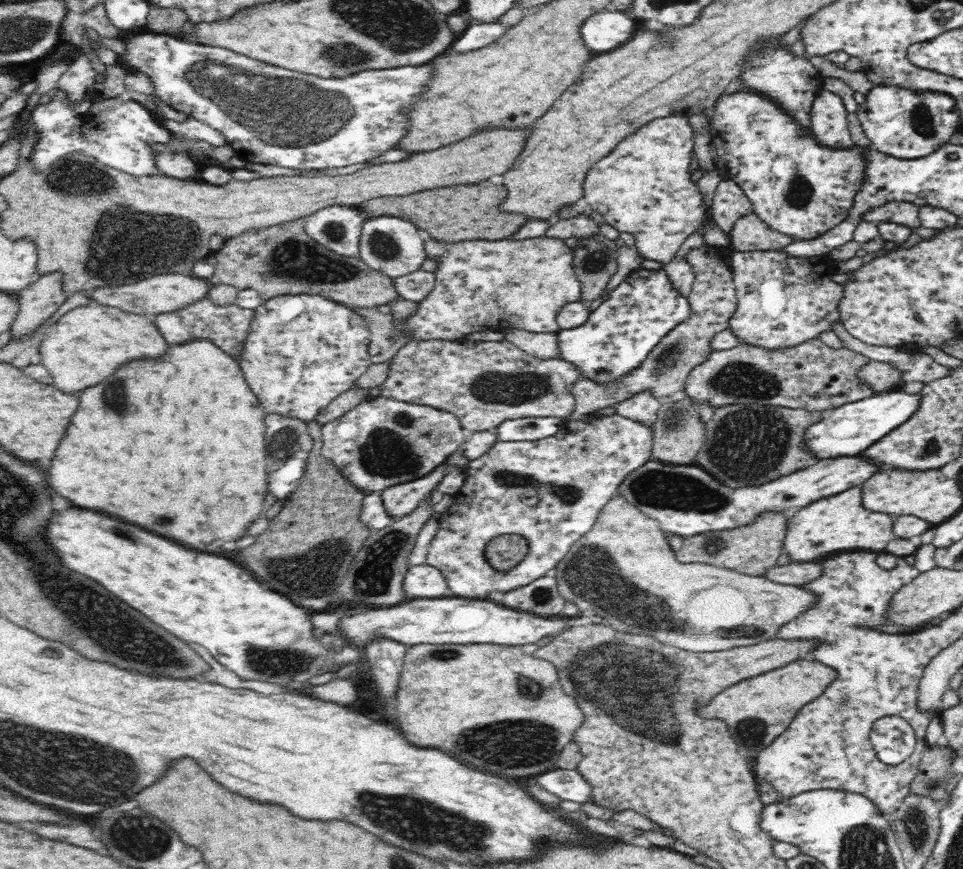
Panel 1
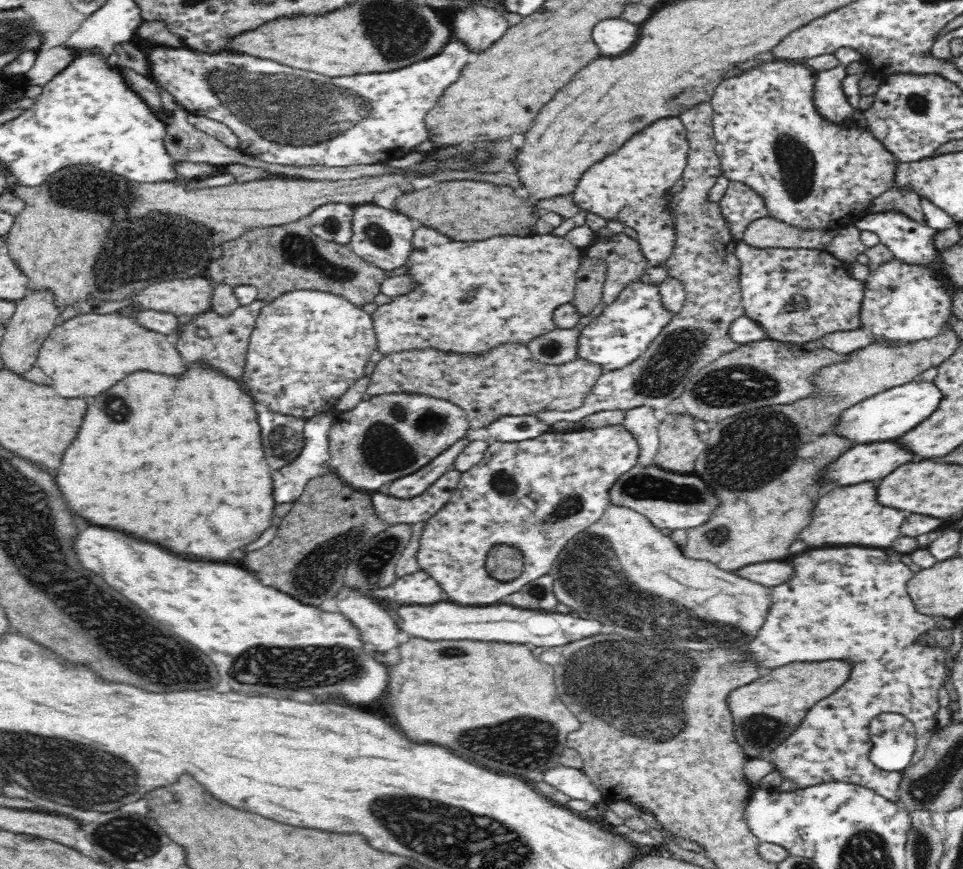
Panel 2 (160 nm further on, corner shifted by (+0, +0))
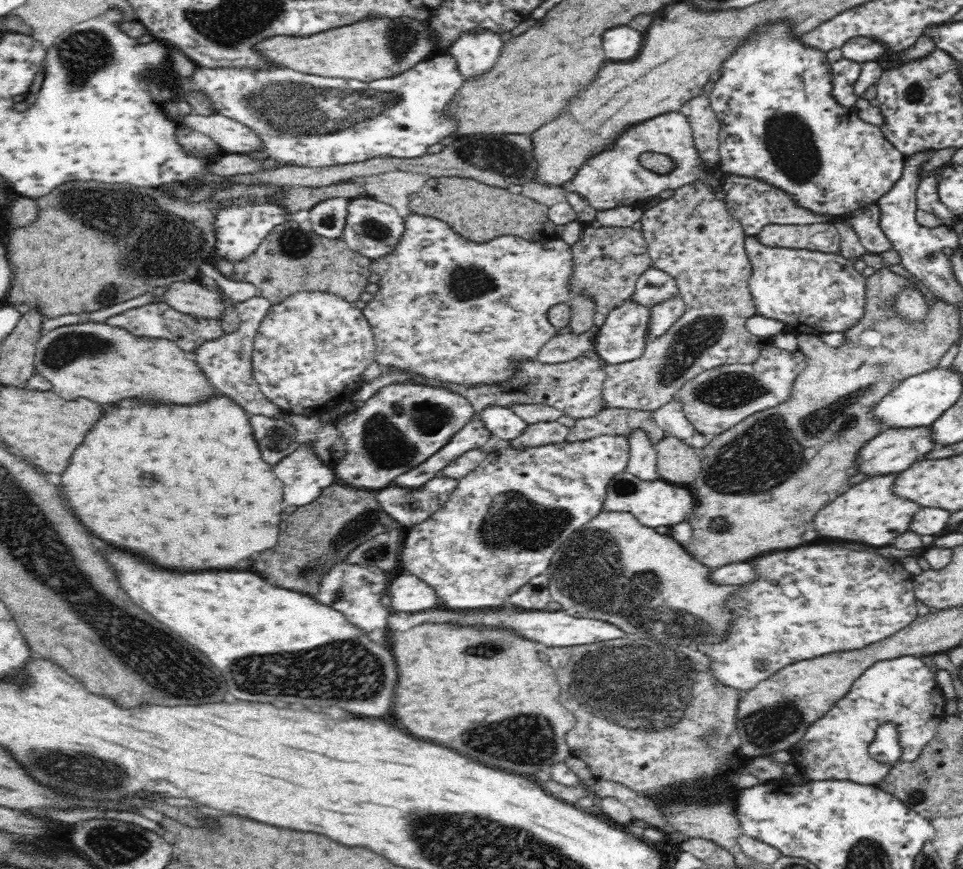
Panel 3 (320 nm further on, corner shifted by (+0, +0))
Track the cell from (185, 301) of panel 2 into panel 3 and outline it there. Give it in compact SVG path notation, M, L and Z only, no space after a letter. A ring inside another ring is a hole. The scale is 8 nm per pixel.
M197 280L172 283L163 296L163 302L174 310L196 318L221 320L226 310L226 299L220 291L208 290Z

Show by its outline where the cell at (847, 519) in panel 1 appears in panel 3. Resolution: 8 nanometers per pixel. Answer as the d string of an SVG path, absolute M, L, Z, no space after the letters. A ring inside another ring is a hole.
M900 473L872 476L849 488L846 494L842 494L830 506L818 512L818 516L814 518L816 532L832 540L862 542L870 546L892 544L896 536L900 536L910 528L914 514L920 510L914 502L894 494L892 484L898 476Z

